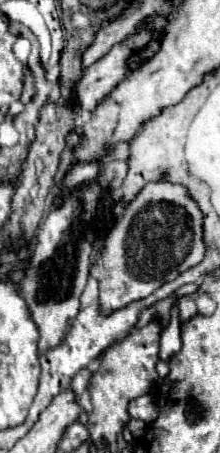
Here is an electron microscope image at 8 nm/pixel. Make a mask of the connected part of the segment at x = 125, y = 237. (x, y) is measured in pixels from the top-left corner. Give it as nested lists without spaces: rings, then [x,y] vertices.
[[[165,179],[147,183],[125,207],[109,231],[105,247],[95,255],[91,277],[99,281],[99,313],[107,317],[131,301],[149,297],[161,285],[197,265],[203,257],[203,213],[191,199],[187,187]]]

